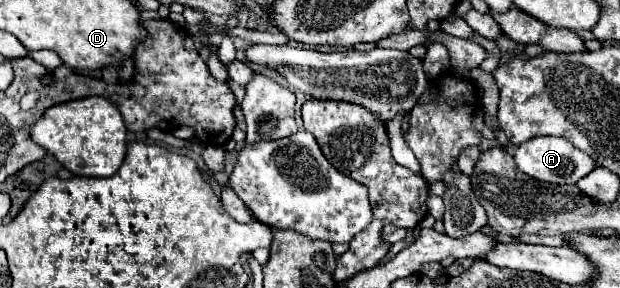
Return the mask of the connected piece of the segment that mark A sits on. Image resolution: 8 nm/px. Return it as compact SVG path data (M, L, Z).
M537 136L523 142L515 150L515 164L521 172L529 174L531 178L541 182L551 182L551 184L577 184L583 176L587 176L595 168L591 156L583 154L569 140L555 138L555 136Z

